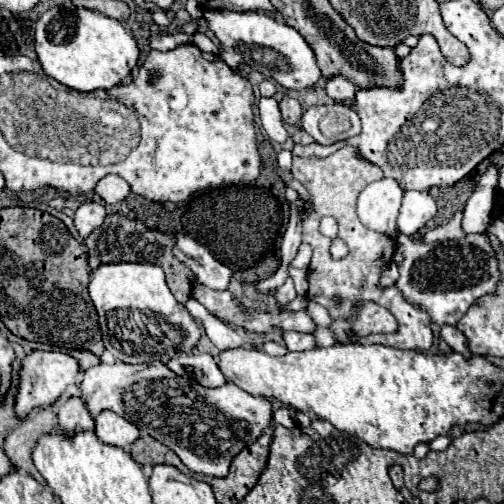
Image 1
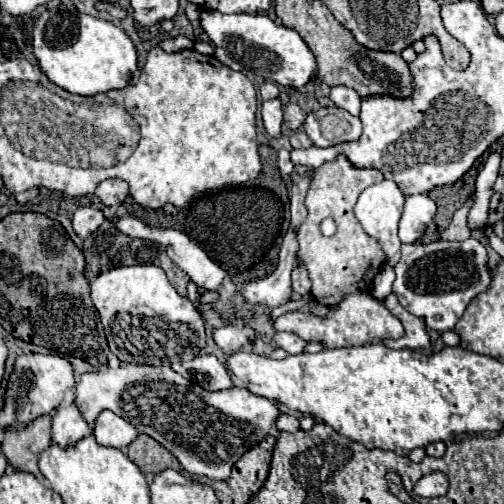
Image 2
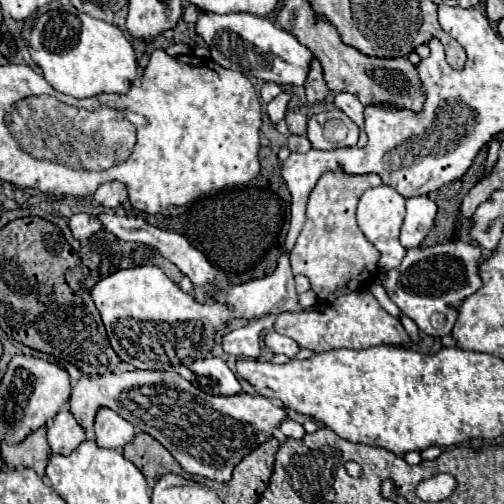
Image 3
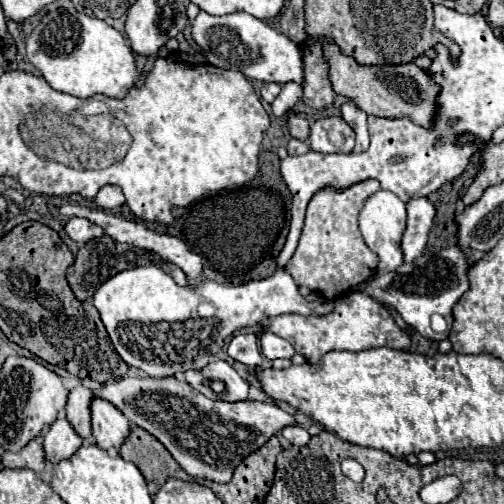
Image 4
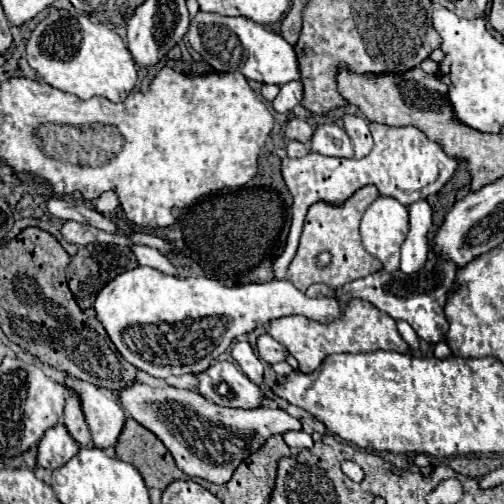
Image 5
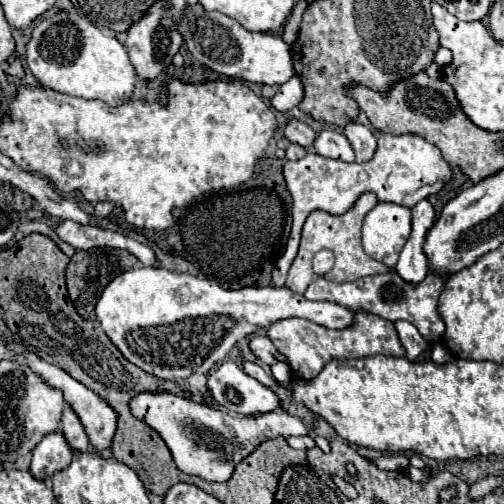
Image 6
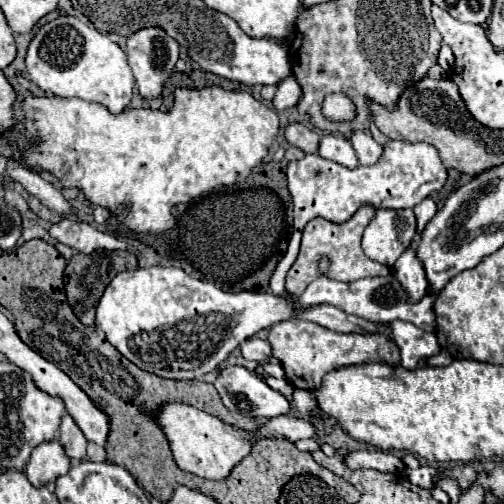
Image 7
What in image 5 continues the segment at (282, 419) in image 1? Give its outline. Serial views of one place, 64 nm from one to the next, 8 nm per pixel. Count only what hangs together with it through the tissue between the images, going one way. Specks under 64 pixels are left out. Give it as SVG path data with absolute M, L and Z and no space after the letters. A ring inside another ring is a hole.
M286 432L284 434L284 442L294 448L294 450L304 450L304 448L312 448L312 436L306 432Z

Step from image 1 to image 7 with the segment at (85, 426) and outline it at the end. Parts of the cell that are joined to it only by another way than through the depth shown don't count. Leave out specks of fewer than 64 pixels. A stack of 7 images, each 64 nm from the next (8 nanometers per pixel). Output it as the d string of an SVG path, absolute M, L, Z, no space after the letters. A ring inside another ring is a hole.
M58 440L40 444L32 450L30 462L26 466L26 478L32 486L42 488L48 482L54 482L58 476L64 476L70 470L70 460Z

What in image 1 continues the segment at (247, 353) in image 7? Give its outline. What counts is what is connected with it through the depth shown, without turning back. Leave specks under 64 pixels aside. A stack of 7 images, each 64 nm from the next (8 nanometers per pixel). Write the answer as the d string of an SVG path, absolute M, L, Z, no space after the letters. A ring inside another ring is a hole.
M284 332L282 334L284 344L290 352L302 352L308 348L314 348L314 336L312 334L300 334L300 332Z

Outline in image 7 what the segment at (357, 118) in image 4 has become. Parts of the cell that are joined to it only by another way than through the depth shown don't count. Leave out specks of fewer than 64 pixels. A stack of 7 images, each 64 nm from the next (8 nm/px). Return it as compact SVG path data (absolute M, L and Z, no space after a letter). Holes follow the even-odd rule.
M354 132L352 134L352 146L356 150L356 156L360 160L362 166L372 166L378 162L378 158L382 156L382 146L370 136L370 134L364 134L364 132Z

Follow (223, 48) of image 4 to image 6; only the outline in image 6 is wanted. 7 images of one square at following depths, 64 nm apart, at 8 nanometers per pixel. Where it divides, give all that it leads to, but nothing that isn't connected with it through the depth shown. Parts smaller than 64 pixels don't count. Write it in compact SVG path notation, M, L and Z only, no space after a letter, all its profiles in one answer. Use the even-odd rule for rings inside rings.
M200 4L186 6L184 16L178 24L178 32L182 34L190 54L200 64L228 78L240 78L252 84L280 86L294 76L290 46L280 36L264 32L248 32L242 28L240 22L222 12L206 12Z

